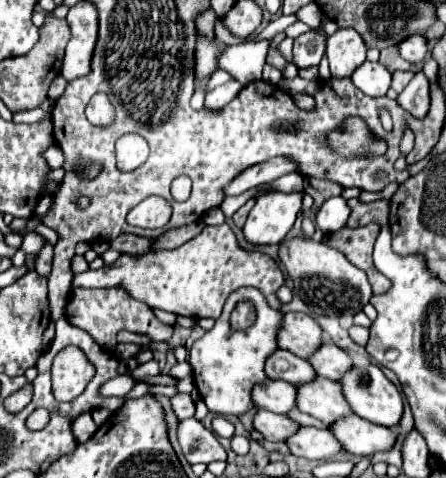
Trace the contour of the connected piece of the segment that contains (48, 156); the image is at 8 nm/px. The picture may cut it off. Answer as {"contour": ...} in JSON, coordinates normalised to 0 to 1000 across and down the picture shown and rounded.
{"contour":[[[110,303],[92,324],[96,324],[96,333],[105,337],[110,354],[132,354],[137,341],[141,341],[141,320],[137,320],[132,308],[123,308],[123,303]]]}

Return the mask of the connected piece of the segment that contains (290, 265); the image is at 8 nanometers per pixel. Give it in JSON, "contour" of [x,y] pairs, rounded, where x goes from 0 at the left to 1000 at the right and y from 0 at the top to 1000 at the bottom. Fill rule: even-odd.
{"contour":[[[688,496],[639,500],[626,513],[626,542],[657,588],[661,617],[675,621],[706,659],[796,659],[827,634],[836,617],[823,575],[783,550],[769,529],[742,521],[729,508],[711,508]]]}

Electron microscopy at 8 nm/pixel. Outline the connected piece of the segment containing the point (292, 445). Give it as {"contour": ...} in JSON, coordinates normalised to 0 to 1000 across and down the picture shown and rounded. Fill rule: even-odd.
{"contour":[[[670,893],[639,927],[652,952],[706,964],[747,956],[751,948],[765,944],[760,927],[751,927],[747,910],[733,897],[706,897],[706,893]]]}

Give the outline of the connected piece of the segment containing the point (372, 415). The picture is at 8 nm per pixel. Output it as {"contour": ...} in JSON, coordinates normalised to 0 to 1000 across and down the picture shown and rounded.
{"contour":[[[791,764],[765,793],[760,801],[769,805],[769,831],[783,843],[787,860],[832,885],[881,893],[895,885],[904,868],[904,843],[899,843],[899,822],[890,810],[859,785],[859,776],[845,764],[823,764],[823,768],[800,768]]]}

